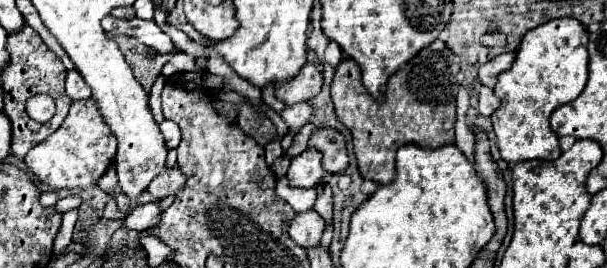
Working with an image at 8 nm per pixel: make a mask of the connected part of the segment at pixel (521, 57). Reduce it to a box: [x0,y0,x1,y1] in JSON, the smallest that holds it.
[491,18,589,164]

